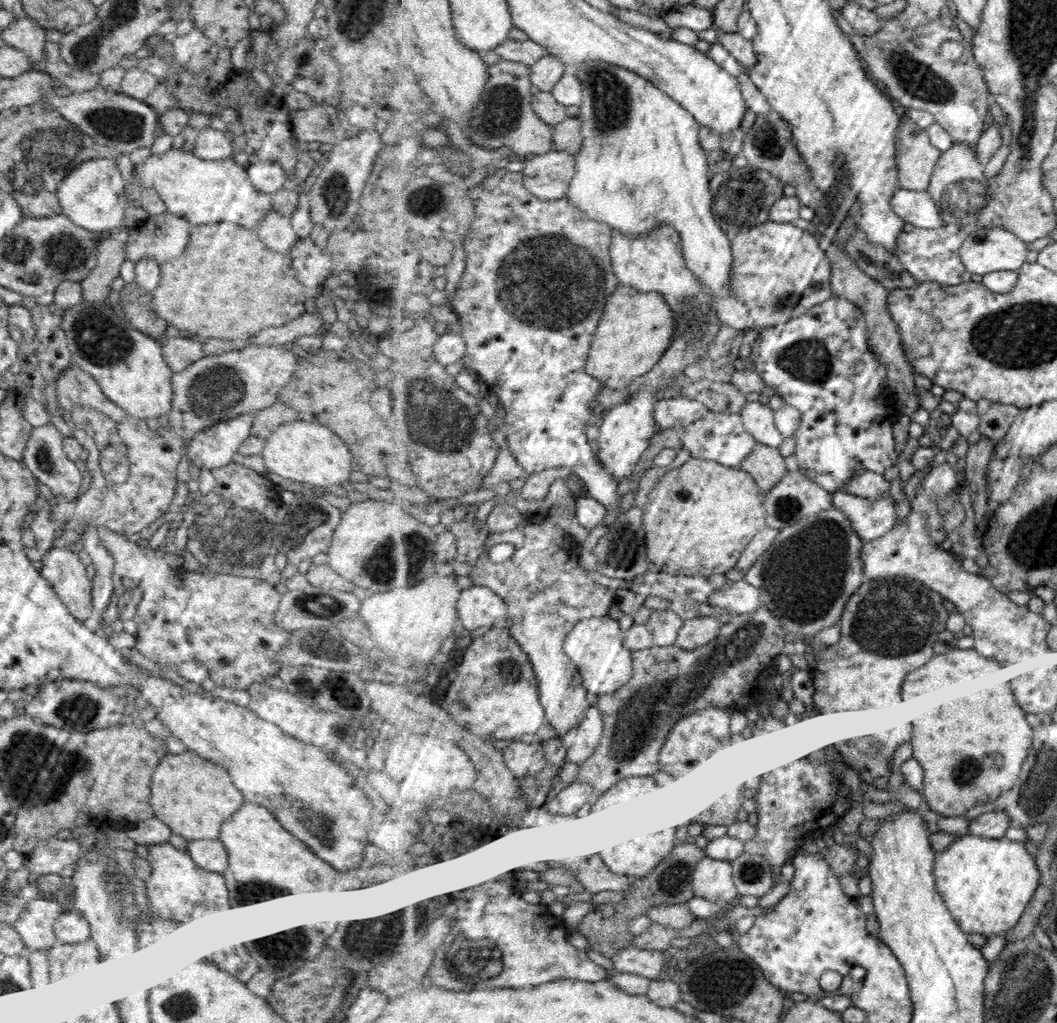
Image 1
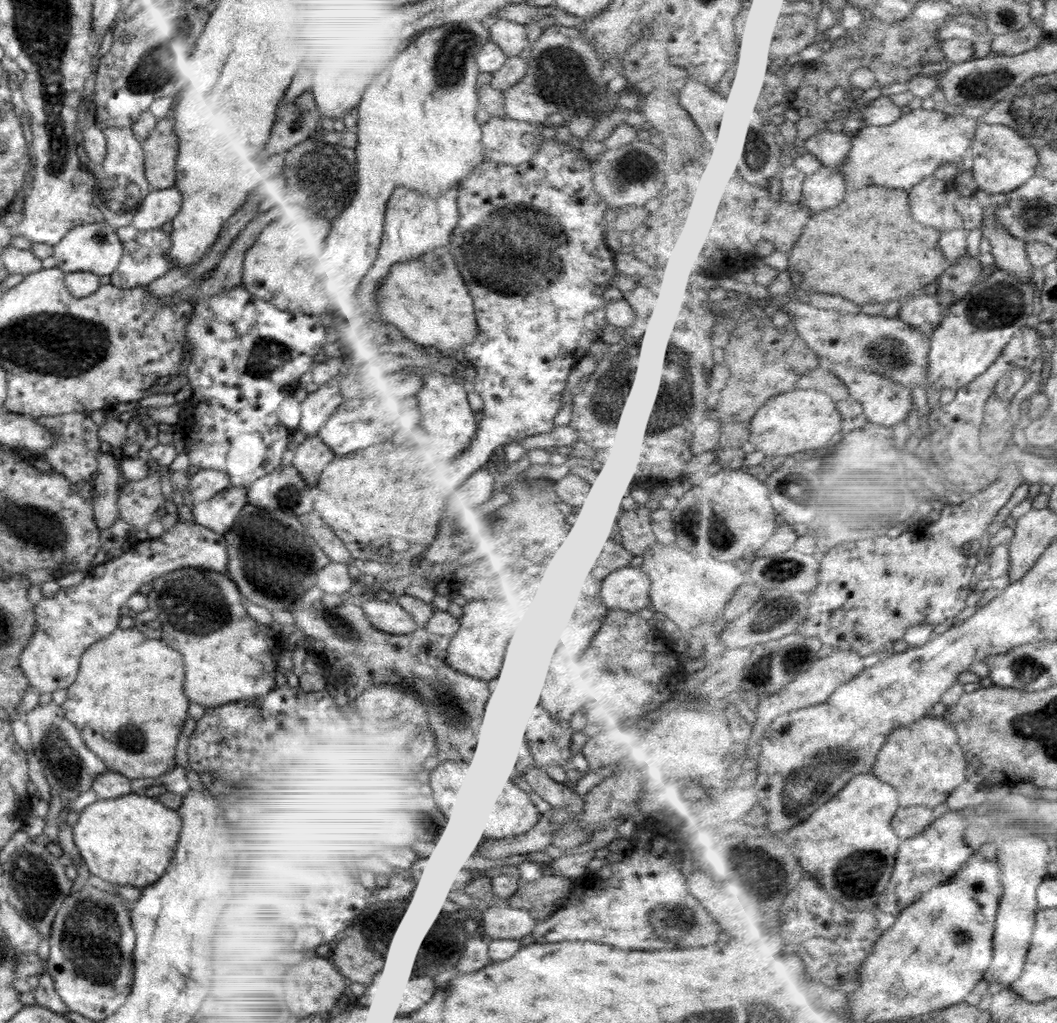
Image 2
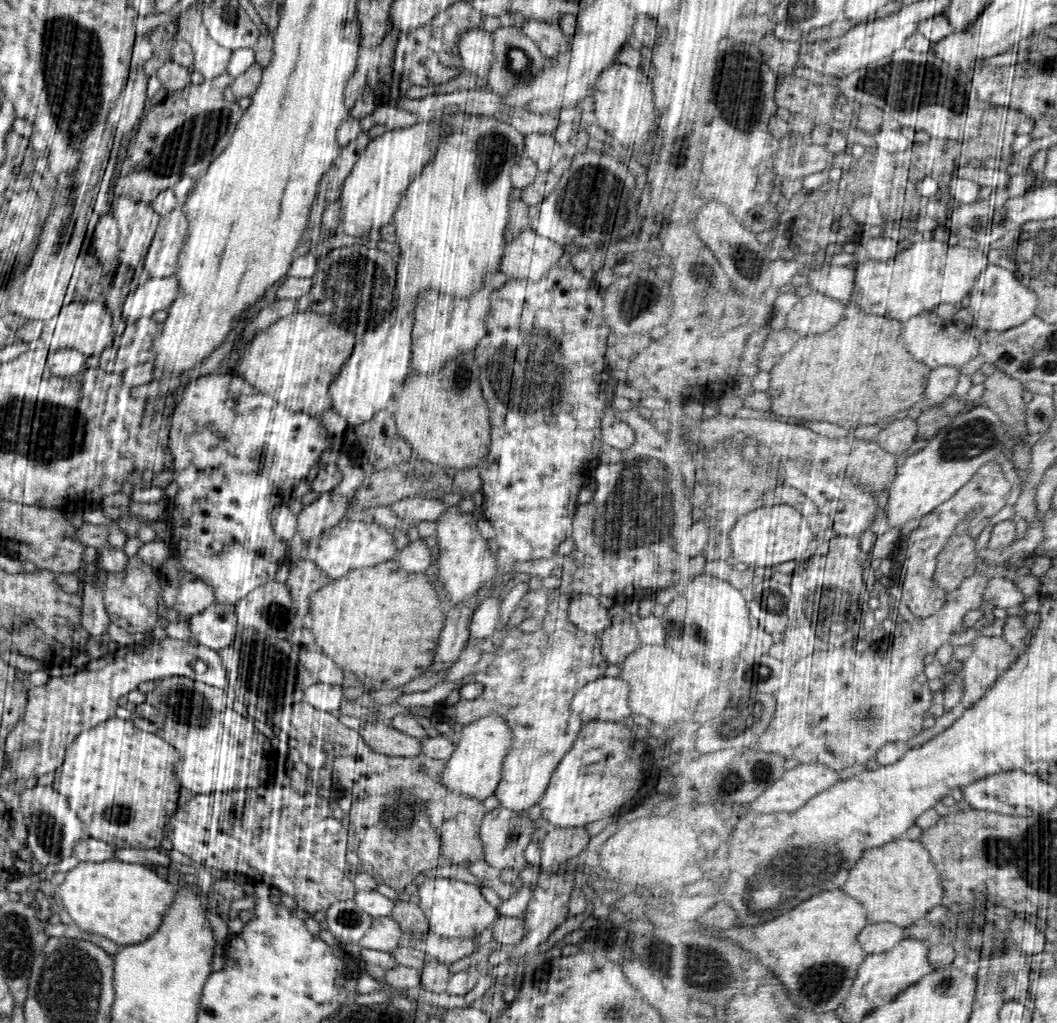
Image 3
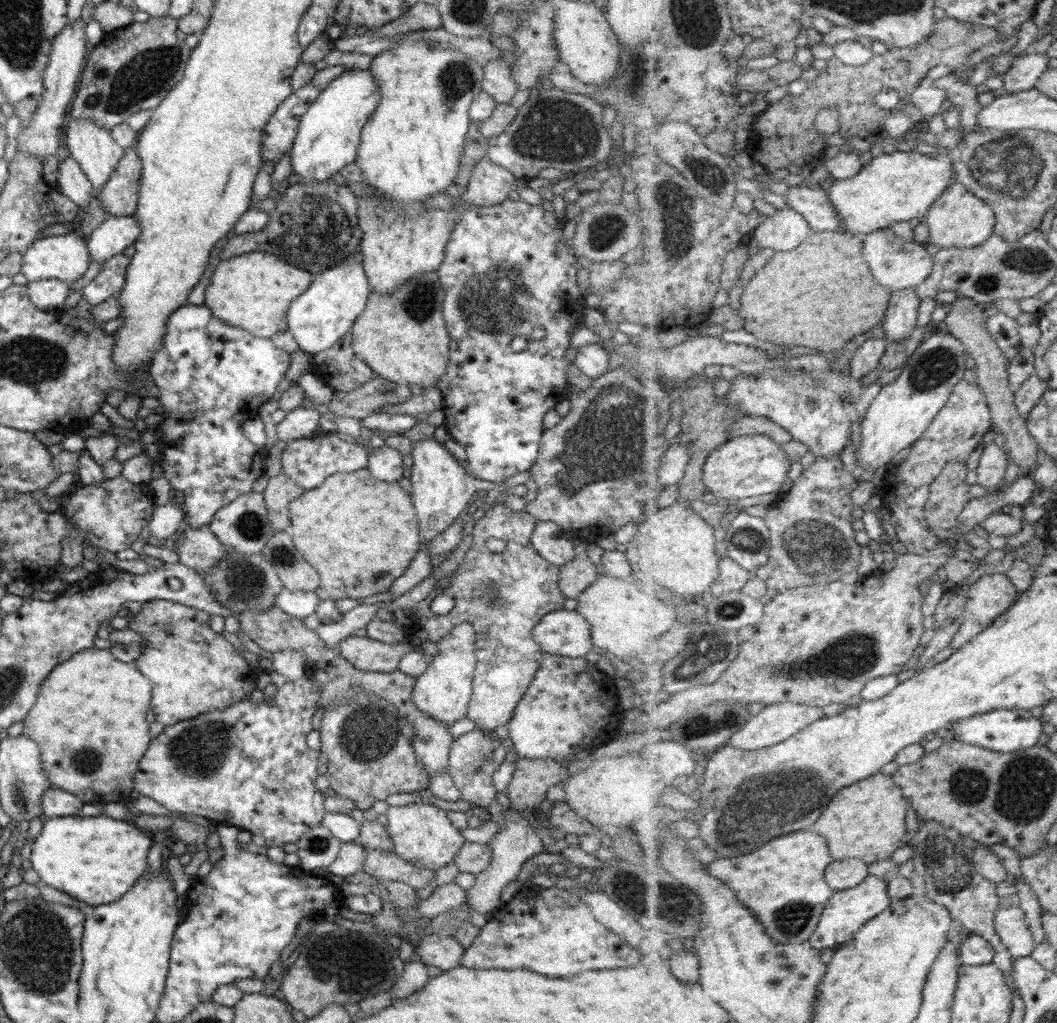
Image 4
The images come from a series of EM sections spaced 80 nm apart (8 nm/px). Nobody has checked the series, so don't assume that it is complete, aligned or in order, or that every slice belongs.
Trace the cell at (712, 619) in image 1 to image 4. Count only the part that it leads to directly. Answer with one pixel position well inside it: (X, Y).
(365, 655)

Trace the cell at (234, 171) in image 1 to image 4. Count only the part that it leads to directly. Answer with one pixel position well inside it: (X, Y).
(900, 186)

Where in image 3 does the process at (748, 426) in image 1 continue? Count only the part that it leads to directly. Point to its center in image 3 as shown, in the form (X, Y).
(329, 511)

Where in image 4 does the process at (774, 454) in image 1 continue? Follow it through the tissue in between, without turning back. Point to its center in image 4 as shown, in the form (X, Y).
(280, 492)

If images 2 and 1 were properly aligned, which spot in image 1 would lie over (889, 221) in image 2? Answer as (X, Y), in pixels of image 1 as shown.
(208, 257)

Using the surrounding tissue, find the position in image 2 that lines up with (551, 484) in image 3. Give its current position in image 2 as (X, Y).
(542, 359)

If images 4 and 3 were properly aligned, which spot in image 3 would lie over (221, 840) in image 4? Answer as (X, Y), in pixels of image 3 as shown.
(253, 899)

